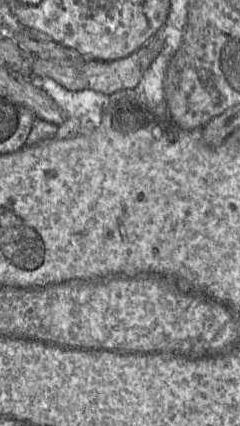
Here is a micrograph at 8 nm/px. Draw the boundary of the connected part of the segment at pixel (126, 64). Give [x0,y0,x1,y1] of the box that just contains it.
[32,37,164,95]

